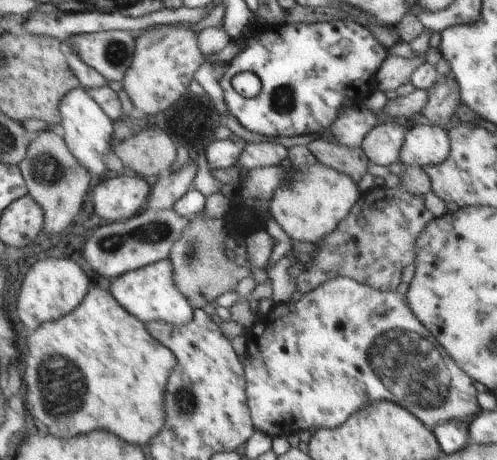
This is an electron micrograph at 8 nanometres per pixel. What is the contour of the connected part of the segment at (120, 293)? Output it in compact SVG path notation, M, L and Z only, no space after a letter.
M163 258L158 262L116 277L112 280L109 292L124 310L139 318L143 323L162 321L175 325L186 324L192 320L193 308L175 284L174 276L172 261L169 258Z

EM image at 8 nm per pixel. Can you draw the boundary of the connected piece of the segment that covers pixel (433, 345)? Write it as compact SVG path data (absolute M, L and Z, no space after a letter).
M337 276L326 279L310 292L299 296L287 303L278 303L272 310L254 323L246 336L246 355L243 369L245 372L245 395L251 419L255 429L262 430L271 437L290 435L308 428L334 428L340 426L350 415L358 411L368 402L379 400L392 401L394 404L403 405L415 414L429 429L447 420L464 420L480 412L481 407L476 400L477 388L463 369L440 346L432 333L414 316L409 307L407 296L396 292L384 292L373 289L368 285L356 282L353 278Z

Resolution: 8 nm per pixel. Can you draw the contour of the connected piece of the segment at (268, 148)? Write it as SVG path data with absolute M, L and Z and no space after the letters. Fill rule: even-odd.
M260 140L260 142L247 142L240 153L238 163L244 170L251 171L255 168L272 167L288 162L288 149L272 142L272 140Z

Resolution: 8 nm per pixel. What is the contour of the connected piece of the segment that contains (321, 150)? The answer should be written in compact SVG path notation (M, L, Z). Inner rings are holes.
M318 137L316 140L312 140L307 147L320 163L345 172L356 181L361 180L368 171L369 158L361 146L349 147Z

